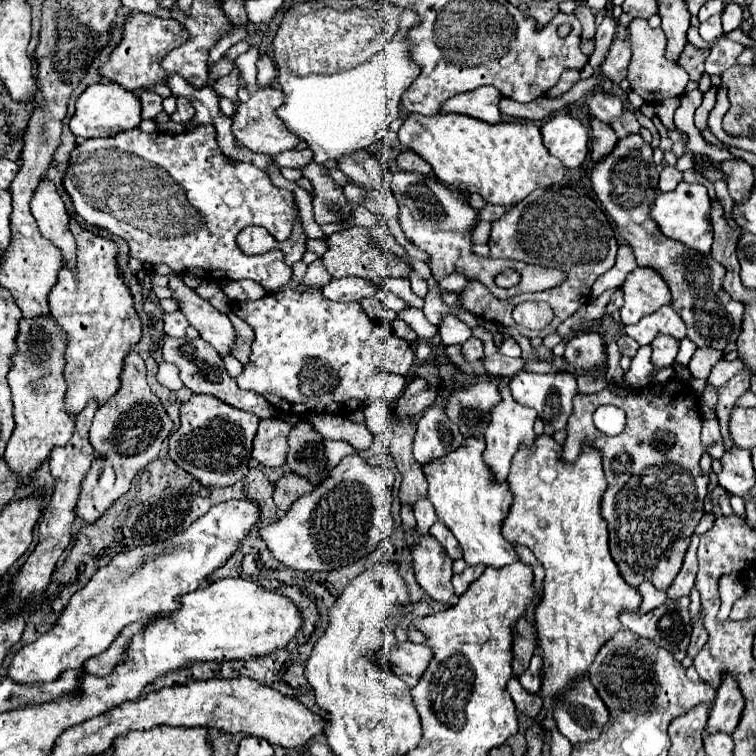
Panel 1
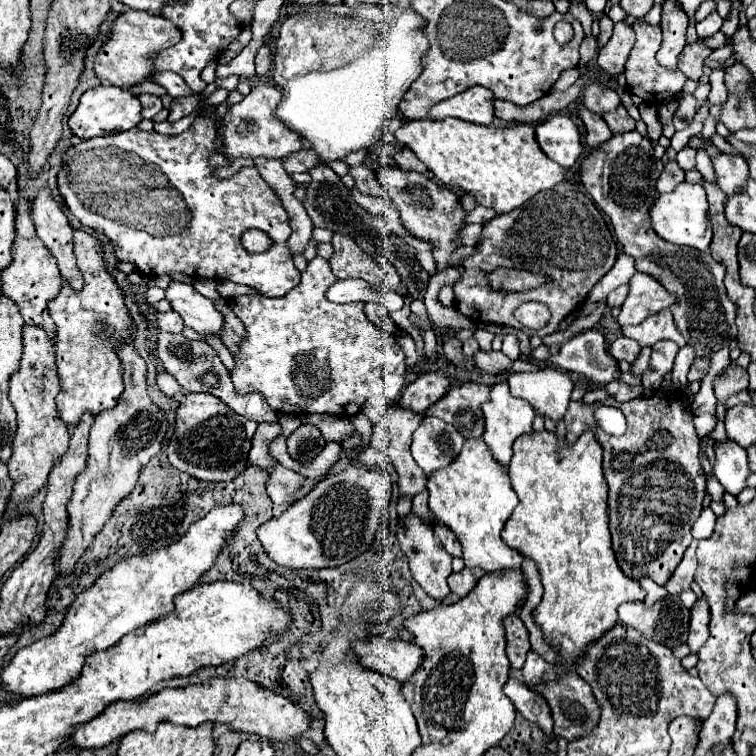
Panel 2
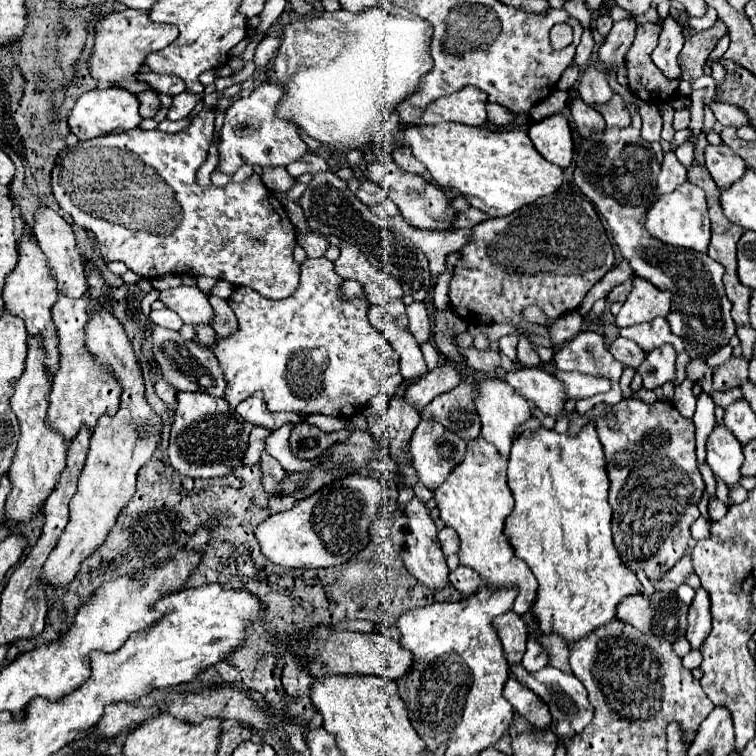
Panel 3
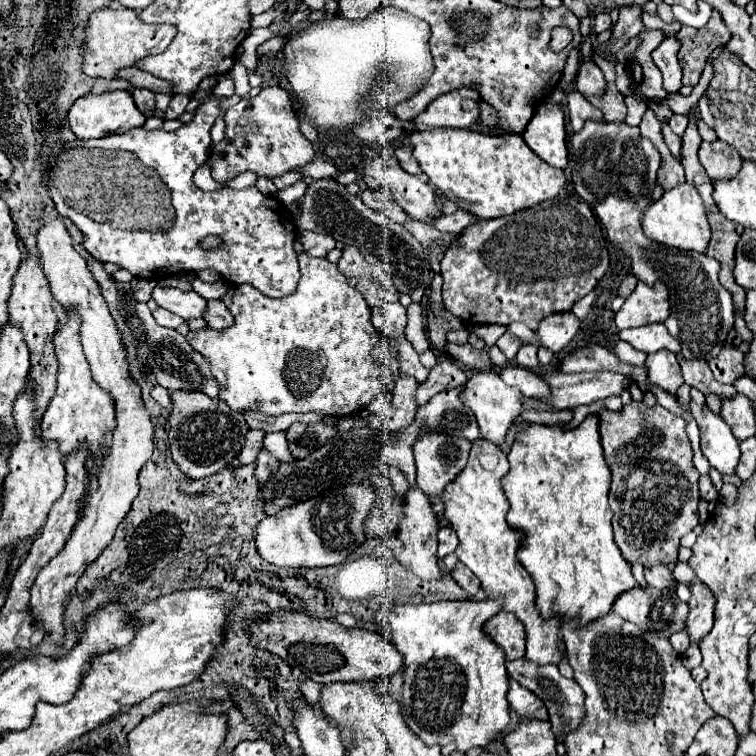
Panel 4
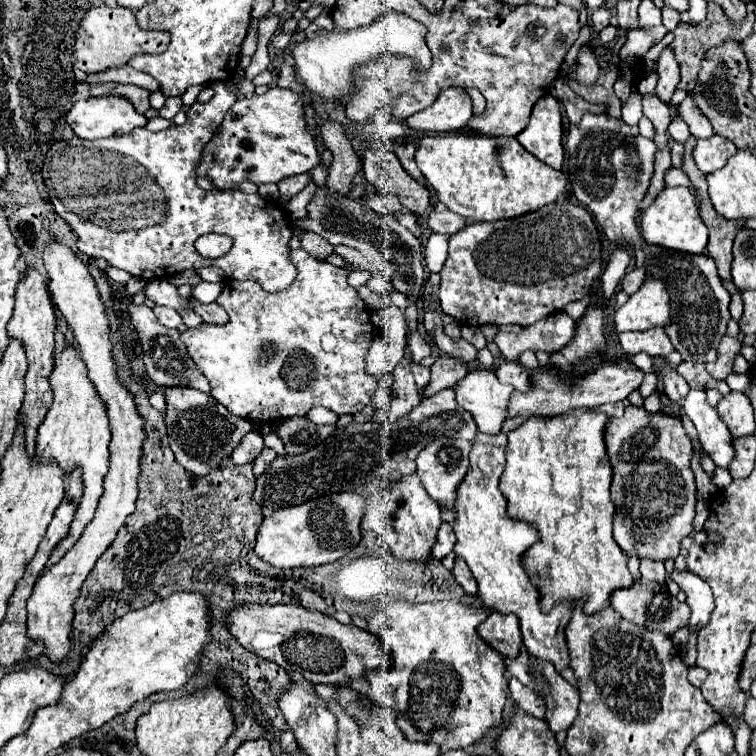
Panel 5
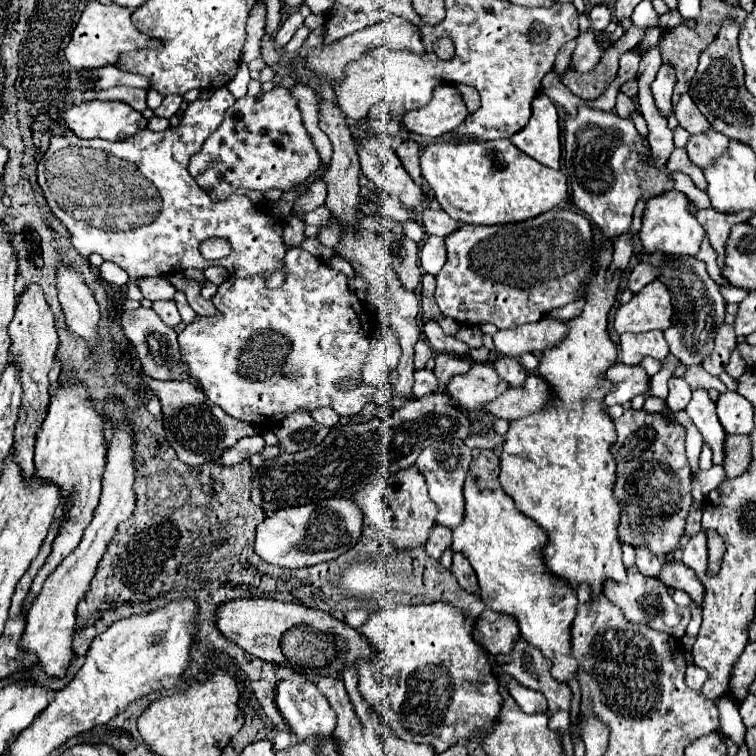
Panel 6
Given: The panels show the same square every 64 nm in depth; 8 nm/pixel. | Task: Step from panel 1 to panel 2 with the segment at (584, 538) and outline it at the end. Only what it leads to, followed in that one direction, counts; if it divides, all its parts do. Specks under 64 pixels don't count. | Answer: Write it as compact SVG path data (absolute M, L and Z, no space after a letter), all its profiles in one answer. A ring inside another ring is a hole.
M548 430L528 432L516 440L512 450L514 454L508 472L520 502L512 516L506 520L502 540L524 558L536 562L544 586L544 596L534 608L534 618L542 626L546 640L560 646L560 654L568 660L570 666L580 658L580 652L584 652L584 648L596 640L596 636L604 634L618 622L616 608L622 602L644 600L646 592L636 580L624 576L612 550L606 502L608 484L602 474L602 446L598 444L594 432L584 432L574 444L568 444Z

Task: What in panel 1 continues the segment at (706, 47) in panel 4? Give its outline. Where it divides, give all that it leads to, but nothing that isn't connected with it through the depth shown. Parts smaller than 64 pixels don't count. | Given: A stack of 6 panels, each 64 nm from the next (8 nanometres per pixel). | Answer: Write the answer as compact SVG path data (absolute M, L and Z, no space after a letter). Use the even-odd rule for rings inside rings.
M686 44L684 52L678 58L678 66L688 72L690 80L698 82L702 78L702 72L704 72L704 60L706 60L706 56L708 56L706 50L700 50L700 48L694 48L694 46Z

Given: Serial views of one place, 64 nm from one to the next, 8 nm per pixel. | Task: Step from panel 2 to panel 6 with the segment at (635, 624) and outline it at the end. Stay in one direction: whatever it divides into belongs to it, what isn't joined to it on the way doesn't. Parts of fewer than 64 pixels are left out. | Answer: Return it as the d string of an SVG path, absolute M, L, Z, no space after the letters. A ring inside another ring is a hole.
M636 566L628 568L626 570L628 578L626 582L614 582L614 580L606 580L604 586L602 586L602 594L612 602L616 604L618 608L622 608L622 612L628 616L628 620L632 622L640 622L640 624L648 624L650 628L654 630L660 630L660 632L668 632L670 636L674 638L684 638L686 634L686 626L690 622L690 610L688 606L678 606L674 600L672 600L672 594L670 590L660 584L660 580L656 578L650 578L650 576L644 576Z

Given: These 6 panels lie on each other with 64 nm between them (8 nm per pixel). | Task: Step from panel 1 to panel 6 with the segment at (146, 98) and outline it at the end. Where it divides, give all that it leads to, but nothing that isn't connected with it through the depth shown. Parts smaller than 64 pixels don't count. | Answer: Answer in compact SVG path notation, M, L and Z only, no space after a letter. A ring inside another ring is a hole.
M110 88L110 90L98 92L96 100L120 100L120 102L130 104L138 112L144 112L148 108L144 88Z

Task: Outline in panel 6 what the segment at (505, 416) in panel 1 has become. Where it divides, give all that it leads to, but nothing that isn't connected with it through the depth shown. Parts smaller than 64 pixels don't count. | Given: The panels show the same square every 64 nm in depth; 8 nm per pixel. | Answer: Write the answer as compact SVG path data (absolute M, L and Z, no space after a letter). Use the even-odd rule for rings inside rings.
M472 364L466 374L454 376L446 390L472 414L480 416L480 422L486 428L492 428L492 418L478 410L480 404L494 400L508 388L508 382L498 376L498 372L492 368L492 364Z

